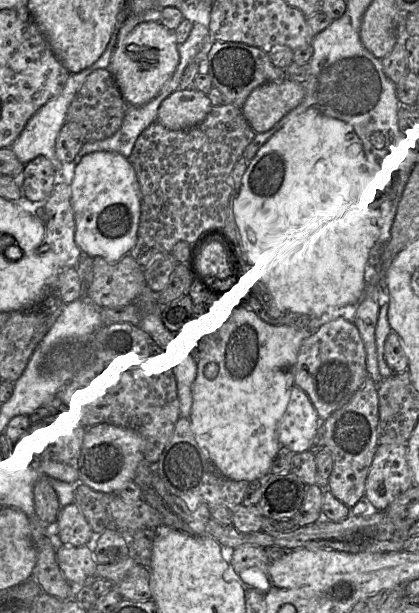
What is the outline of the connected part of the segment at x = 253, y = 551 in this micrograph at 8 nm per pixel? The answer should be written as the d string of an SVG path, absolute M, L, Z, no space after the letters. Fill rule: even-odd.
M243 544L232 550L230 564L244 590L253 589L253 585L244 580L243 572L248 568L258 568L268 577L269 563L264 548L257 545Z

